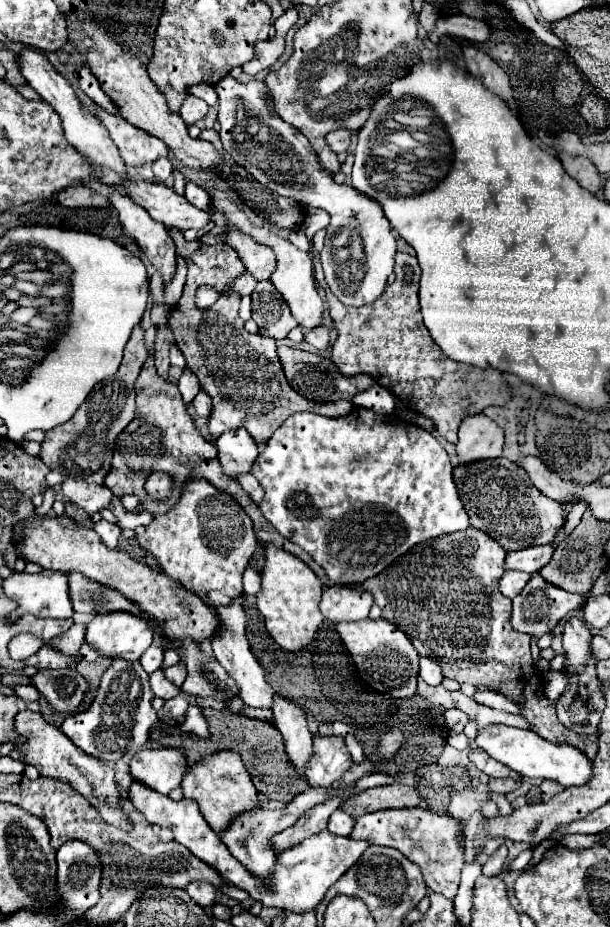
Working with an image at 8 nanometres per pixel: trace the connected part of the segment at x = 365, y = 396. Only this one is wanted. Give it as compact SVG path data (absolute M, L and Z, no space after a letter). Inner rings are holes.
M372 385L368 391L362 391L358 393L352 403L356 407L364 407L364 409L370 409L378 415L390 415L394 413L394 403L396 403L396 397L382 385Z

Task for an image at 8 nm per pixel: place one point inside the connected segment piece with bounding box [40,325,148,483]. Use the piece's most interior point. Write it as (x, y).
(82, 448)

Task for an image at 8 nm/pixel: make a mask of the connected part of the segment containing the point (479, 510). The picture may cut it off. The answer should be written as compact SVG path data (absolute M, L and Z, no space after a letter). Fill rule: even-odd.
M504 457L472 463L470 467L458 467L454 479L460 499L470 517L470 525L488 533L506 551L552 543L556 539L556 533L560 533L566 523L566 509L558 501L542 495L530 483L528 473L520 465L510 463Z

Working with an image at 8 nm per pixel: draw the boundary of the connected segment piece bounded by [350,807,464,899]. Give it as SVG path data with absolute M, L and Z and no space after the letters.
M410 807L410 809L386 809L362 815L356 819L350 837L368 841L370 845L384 845L398 849L412 863L420 865L424 881L434 893L440 893L446 899L454 899L460 885L460 871L464 867L464 845L460 835L462 835L462 819L456 819L452 815L438 815L422 807Z

